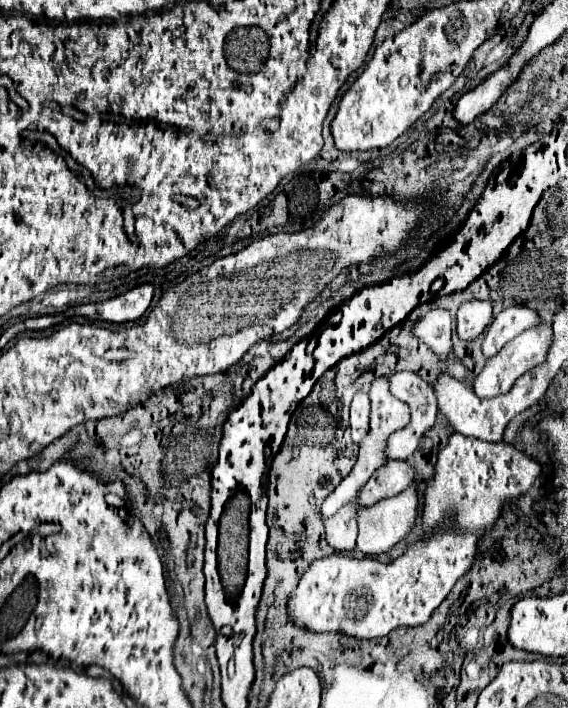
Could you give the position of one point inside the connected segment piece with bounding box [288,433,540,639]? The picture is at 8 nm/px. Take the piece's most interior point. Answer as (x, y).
(473, 481)

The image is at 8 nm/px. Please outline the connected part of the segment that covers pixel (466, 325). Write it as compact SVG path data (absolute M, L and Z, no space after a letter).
M466 301L456 315L456 331L464 341L476 339L492 321L492 305L488 301Z

